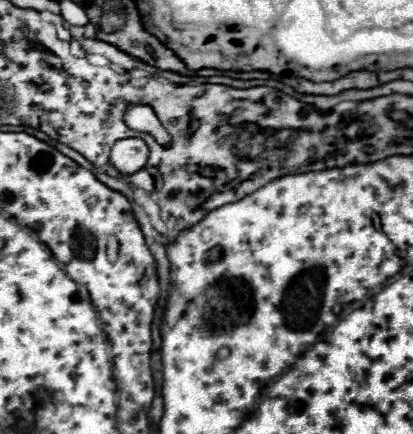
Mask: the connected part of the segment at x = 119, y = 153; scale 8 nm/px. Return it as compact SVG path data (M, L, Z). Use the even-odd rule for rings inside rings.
M124 138L112 146L110 162L122 174L134 174L146 166L148 146L140 138Z

